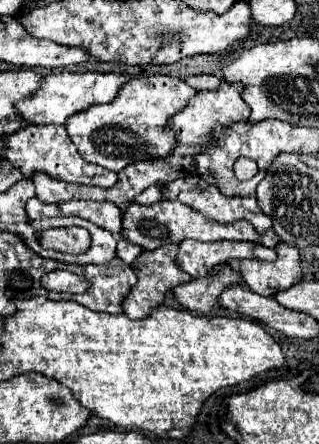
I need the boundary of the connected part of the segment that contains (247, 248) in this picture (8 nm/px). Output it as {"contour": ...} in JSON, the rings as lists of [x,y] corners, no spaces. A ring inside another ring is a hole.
{"contour":[[[186,239],[180,243],[178,267],[194,279],[206,277],[216,265],[226,265],[230,259],[260,259],[274,261],[276,251],[248,241],[214,241],[202,243]]]}

